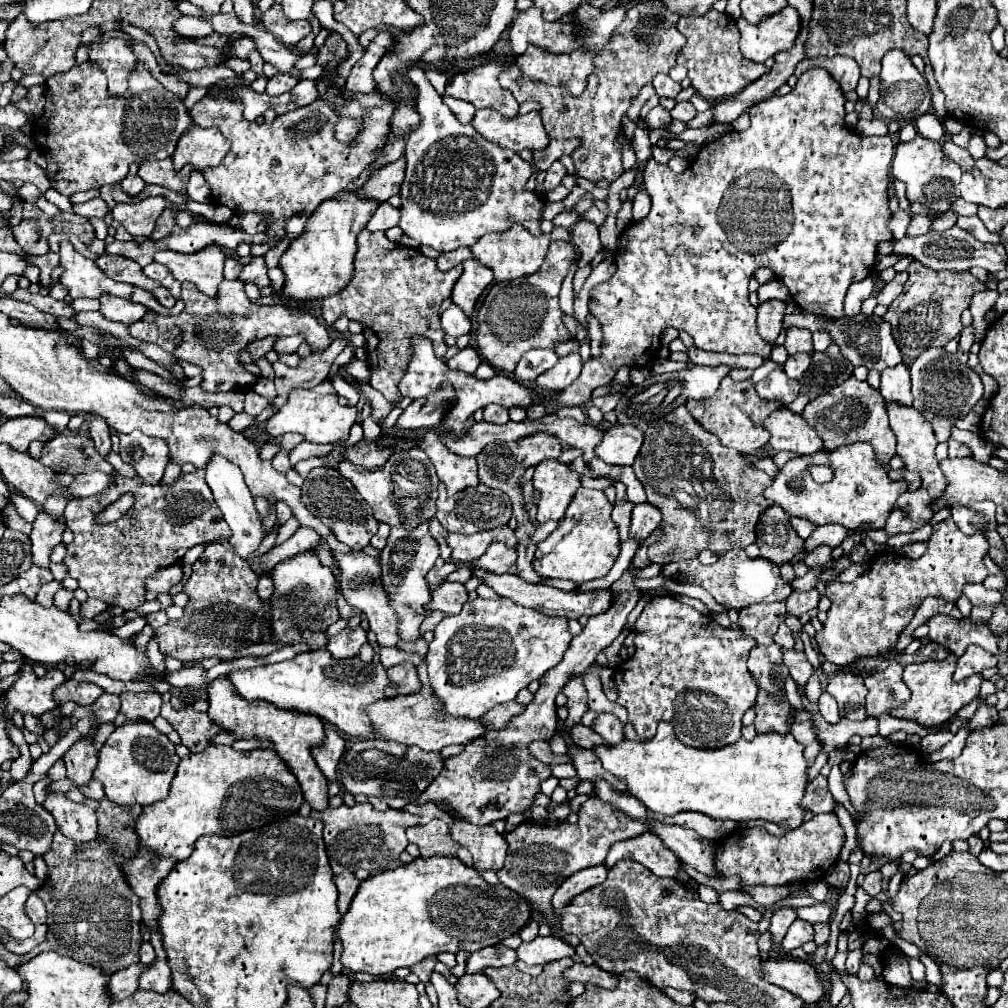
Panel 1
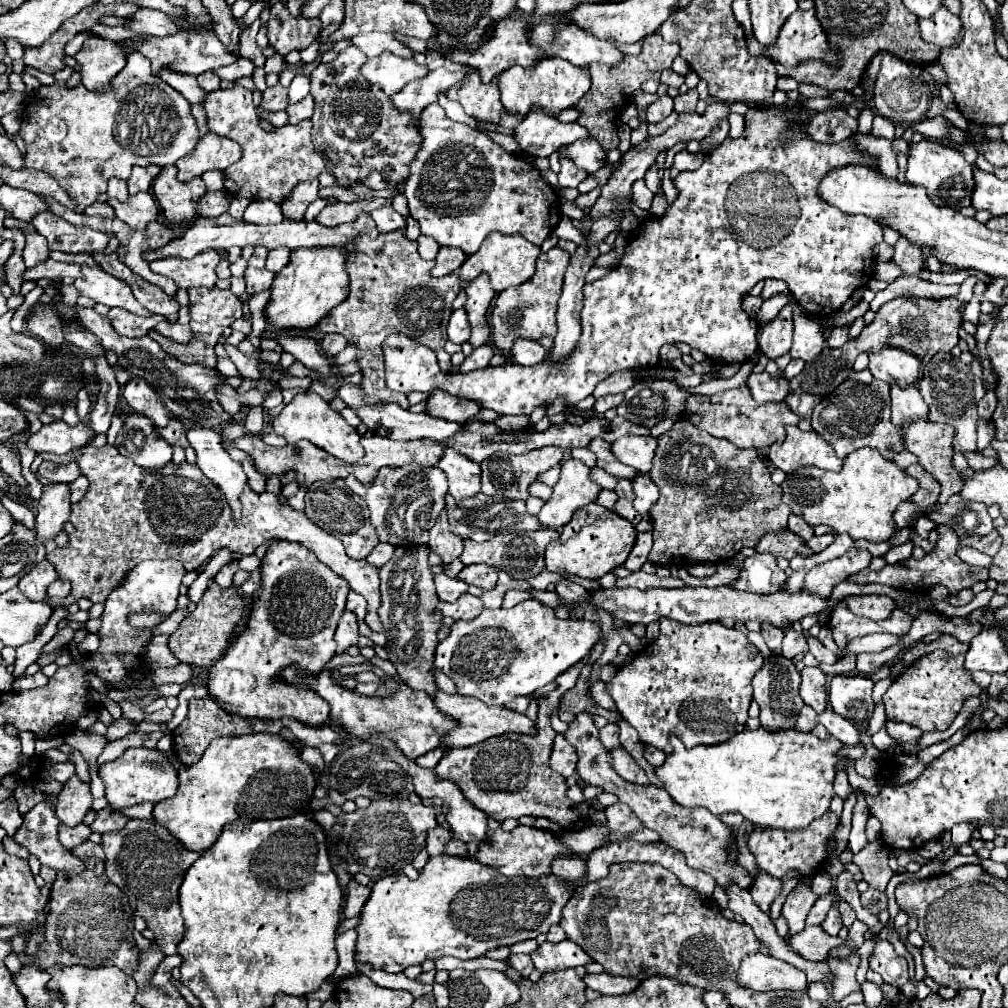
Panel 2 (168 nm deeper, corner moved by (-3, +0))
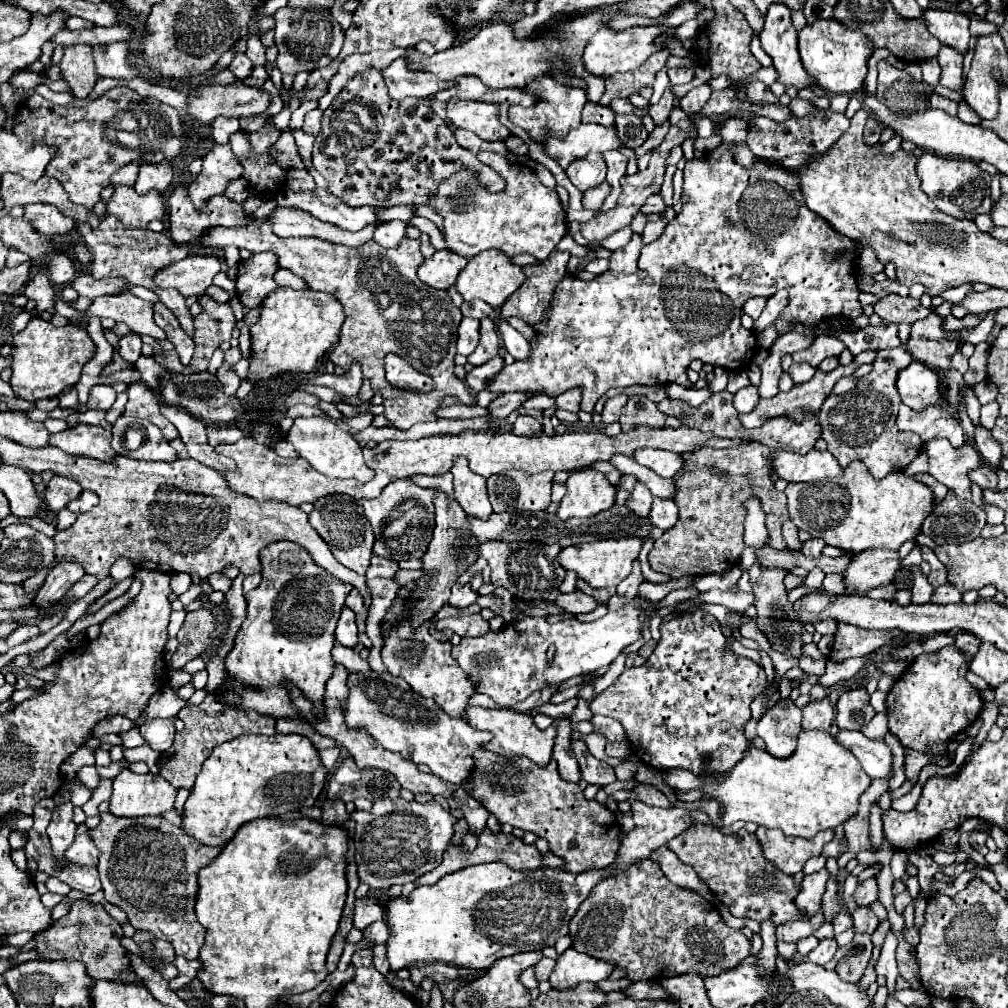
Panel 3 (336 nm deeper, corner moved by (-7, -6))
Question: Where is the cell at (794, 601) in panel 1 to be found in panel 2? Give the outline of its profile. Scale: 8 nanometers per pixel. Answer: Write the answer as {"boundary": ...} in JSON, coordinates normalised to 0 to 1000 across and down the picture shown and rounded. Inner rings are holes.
{"boundary":[[[844,544],[836,552],[824,556],[824,558],[813,560],[807,565],[803,565],[799,571],[797,585],[813,589],[814,593],[820,593],[832,577],[838,577],[842,571],[858,565],[862,562],[864,554],[866,552],[860,546]]]}

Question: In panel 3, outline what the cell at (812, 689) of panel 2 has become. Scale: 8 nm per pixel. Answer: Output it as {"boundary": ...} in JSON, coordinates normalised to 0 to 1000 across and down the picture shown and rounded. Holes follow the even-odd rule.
{"boundary":[[[814,692],[814,694],[805,694],[799,702],[797,702],[797,724],[822,724],[826,718],[826,710],[828,704],[822,696],[822,692]]]}

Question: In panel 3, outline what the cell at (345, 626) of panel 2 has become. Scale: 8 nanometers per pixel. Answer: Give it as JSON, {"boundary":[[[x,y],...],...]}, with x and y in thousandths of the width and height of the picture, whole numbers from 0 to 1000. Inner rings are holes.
{"boundary":[[[342,601],[338,607],[338,613],[334,617],[334,625],[332,625],[332,633],[336,639],[350,643],[356,635],[354,635],[354,619],[352,619],[352,609]]]}

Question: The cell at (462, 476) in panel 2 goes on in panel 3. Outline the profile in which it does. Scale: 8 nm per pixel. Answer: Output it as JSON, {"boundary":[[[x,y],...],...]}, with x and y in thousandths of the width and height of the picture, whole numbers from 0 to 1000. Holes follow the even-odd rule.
{"boundary":[[[453,454],[449,464],[449,482],[451,482],[451,496],[455,502],[471,514],[481,516],[489,506],[483,494],[483,484],[481,484],[481,474],[467,468],[463,462],[461,454]]]}

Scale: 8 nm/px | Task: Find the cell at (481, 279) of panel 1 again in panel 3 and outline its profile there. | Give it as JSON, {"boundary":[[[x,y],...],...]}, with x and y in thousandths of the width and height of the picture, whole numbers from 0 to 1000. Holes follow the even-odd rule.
{"boundary":[[[481,313],[481,315],[477,315],[475,343],[471,345],[471,349],[463,357],[469,363],[475,363],[475,361],[481,361],[483,357],[487,357],[489,353],[493,353],[493,349],[495,349],[495,333],[493,333],[491,319],[485,313]]]}

